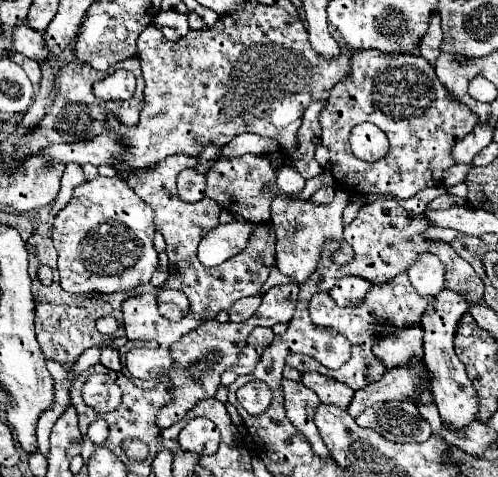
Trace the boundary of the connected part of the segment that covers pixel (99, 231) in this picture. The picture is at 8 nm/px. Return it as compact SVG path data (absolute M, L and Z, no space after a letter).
M97 176L89 182L79 184L73 190L67 206L57 214L51 230L55 250L59 254L59 286L67 292L87 294L101 292L113 294L119 290L131 290L143 282L149 282L157 270L157 250L153 248L153 210L147 206L119 176L103 178Z

